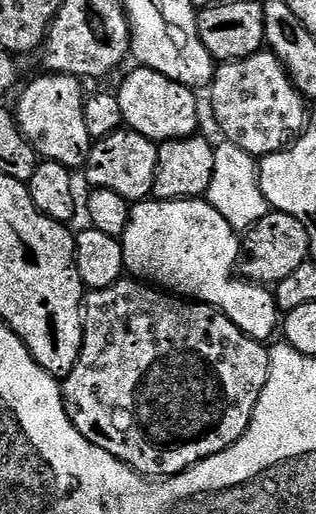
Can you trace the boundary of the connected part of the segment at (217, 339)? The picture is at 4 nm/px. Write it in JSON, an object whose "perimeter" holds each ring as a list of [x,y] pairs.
{"perimeter":[[[121,280],[109,288],[92,290],[86,295],[83,311],[83,343],[79,359],[74,368],[62,379],[63,407],[77,432],[89,440],[97,448],[109,452],[117,460],[121,460],[129,469],[143,475],[148,480],[166,480],[177,474],[183,474],[191,466],[196,466],[209,456],[217,456],[217,452],[225,452],[249,428],[253,412],[257,408],[257,400],[261,400],[261,392],[271,375],[271,351],[262,341],[251,339],[245,332],[237,328],[233,321],[226,318],[221,310],[205,303],[188,301],[172,293],[156,289],[152,285],[144,285],[136,280]]]}

